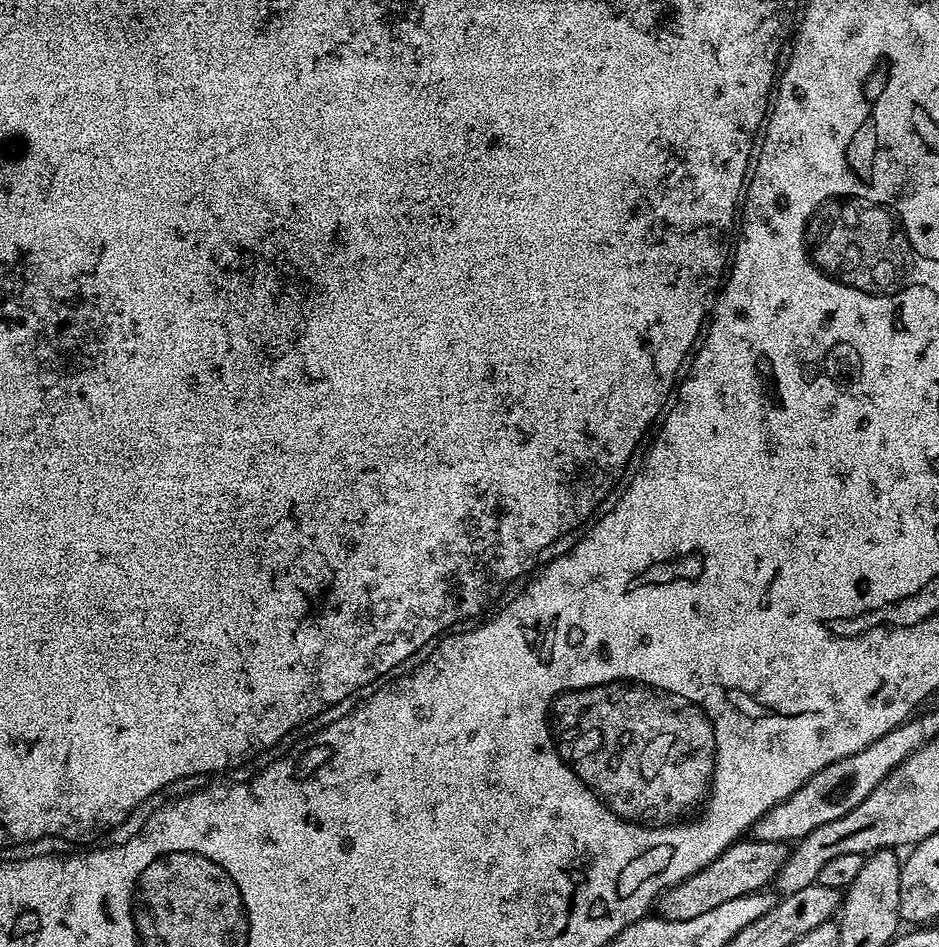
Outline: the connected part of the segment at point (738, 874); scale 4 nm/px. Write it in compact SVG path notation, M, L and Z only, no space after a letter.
M741 838L725 852L718 854L718 858L710 862L710 866L698 870L698 874L690 874L690 878L668 889L658 901L659 915L666 920L698 918L698 914L715 910L722 906L722 902L748 896L751 892L764 892L767 884L769 887L775 881L782 866L788 861L789 853L787 844Z

